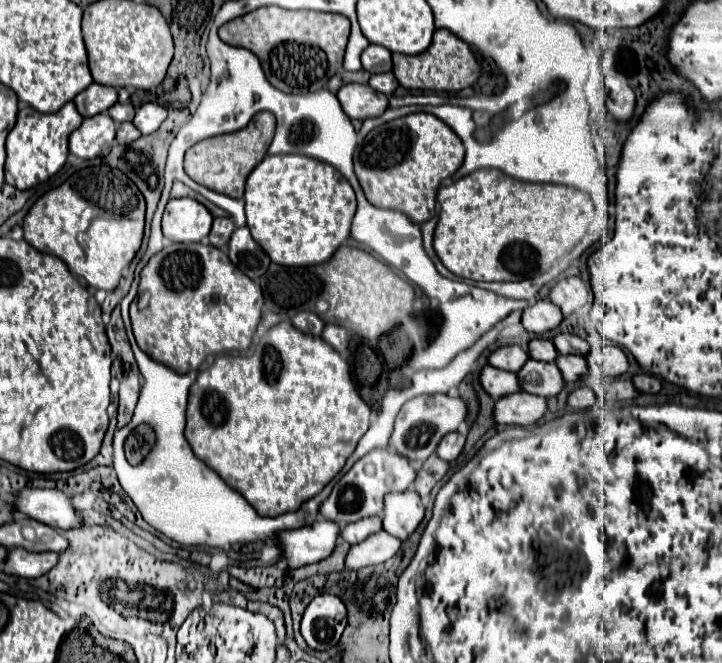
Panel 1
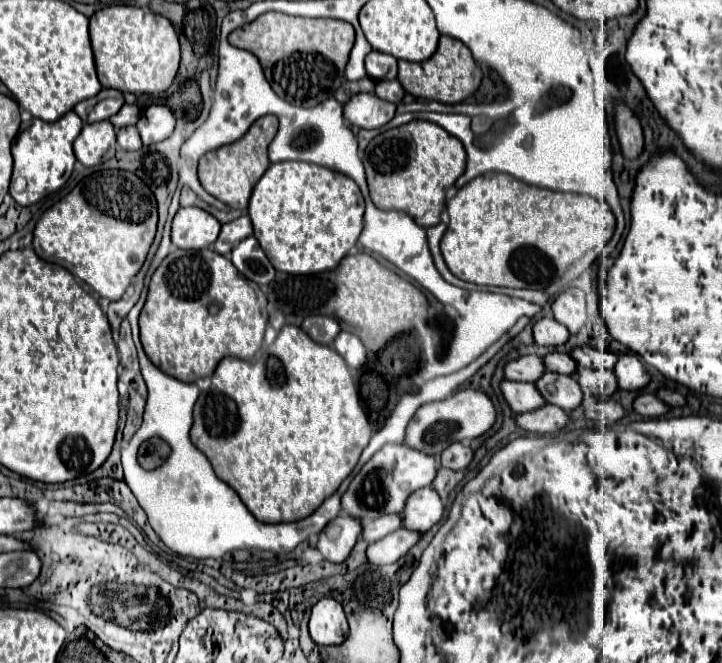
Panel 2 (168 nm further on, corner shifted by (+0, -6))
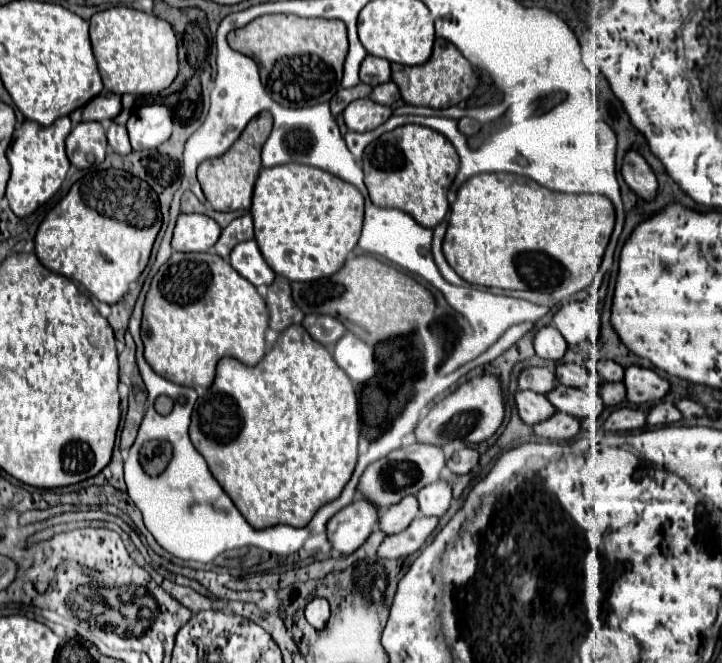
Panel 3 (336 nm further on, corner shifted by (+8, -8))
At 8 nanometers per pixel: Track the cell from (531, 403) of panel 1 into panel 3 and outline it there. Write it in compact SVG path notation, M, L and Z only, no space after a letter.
M554 413L550 419L534 425L534 433L538 437L550 439L550 441L568 441L580 431L580 419L566 415L566 413Z

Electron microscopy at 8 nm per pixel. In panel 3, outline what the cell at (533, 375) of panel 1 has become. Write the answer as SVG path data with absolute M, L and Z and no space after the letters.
M558 383L556 389L550 391L546 397L558 411L564 411L576 419L600 419L602 411L604 411L604 405L600 405L598 401L596 401L596 405L590 403L586 391L574 389L574 387L564 387L562 383Z

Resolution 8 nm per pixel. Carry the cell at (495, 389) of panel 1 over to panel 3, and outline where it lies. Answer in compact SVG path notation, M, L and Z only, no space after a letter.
M518 391L516 407L518 407L520 419L530 427L546 421L556 413L556 407L546 399L546 395L536 395L532 391Z

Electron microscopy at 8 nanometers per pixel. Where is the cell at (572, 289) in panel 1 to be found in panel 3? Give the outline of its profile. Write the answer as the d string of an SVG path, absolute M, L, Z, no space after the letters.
M572 301L564 305L554 315L554 325L570 345L578 345L580 341L586 341L586 339L596 341L600 337L600 323L586 313L584 301L582 303Z

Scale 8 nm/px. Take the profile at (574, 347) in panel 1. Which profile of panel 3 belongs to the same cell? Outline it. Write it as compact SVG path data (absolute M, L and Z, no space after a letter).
M588 361L590 369L598 371L604 381L622 381L624 379L624 367L616 361Z

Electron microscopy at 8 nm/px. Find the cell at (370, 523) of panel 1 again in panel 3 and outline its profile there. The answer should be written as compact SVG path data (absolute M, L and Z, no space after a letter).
M408 495L400 503L388 507L386 511L380 513L378 529L386 531L388 535L400 533L400 531L404 531L412 523L412 519L418 517L418 509L420 509L420 505L416 503L416 497Z

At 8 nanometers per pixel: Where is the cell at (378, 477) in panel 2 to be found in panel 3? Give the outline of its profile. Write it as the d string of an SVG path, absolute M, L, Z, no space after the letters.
M414 443L406 449L392 451L388 457L372 463L364 475L360 477L358 493L366 499L370 499L374 505L380 509L388 509L390 505L398 503L406 495L416 495L422 487L428 483L438 481L442 467L446 465L446 455L440 447L430 445L430 443Z

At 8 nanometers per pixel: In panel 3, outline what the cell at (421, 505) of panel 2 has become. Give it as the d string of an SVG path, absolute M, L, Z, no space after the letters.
M438 479L436 483L420 489L416 495L420 503L420 515L436 515L442 517L452 501L452 485L448 481Z

